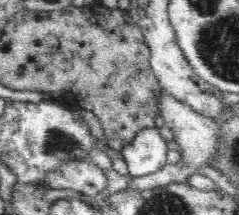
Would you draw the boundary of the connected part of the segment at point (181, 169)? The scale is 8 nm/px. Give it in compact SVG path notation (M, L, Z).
M162 88L157 96L159 116L164 119L164 124L172 130L179 150L181 151L181 160L176 165L166 165L162 170L143 177L133 177L127 188L144 192L144 190L158 189L158 186L168 186L168 184L178 184L187 182L192 174L196 174L198 169L206 166L206 162L210 162L215 152L215 142L219 135L219 127L206 114L197 112L192 106L186 105L176 98L176 95Z

